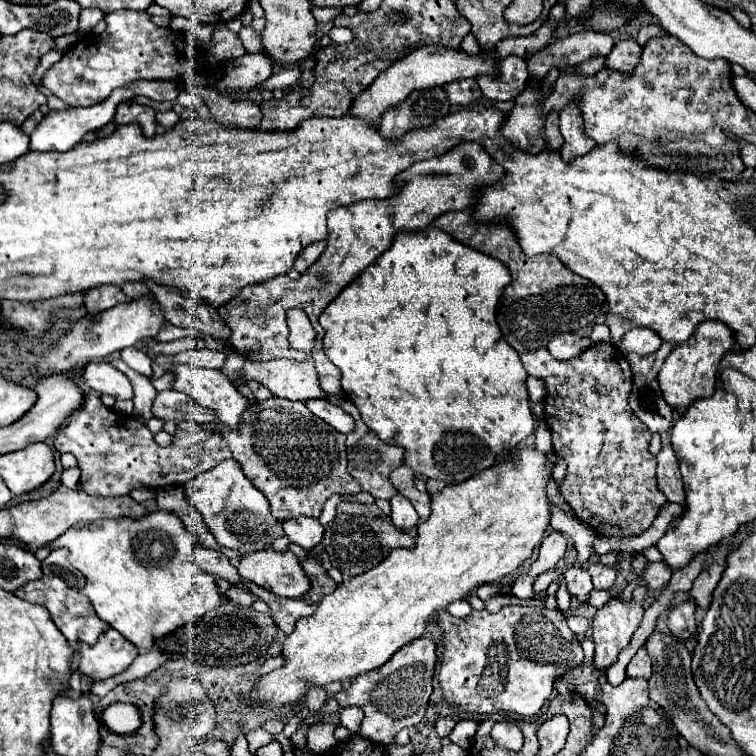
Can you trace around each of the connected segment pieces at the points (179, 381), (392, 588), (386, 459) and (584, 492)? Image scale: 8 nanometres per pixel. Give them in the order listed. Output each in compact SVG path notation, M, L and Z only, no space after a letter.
M179 364L171 370L175 374L175 382L173 382L173 390L179 390L183 394L187 394L193 402L211 408L215 412L215 416L219 418L219 422L223 422L229 428L237 428L239 426L239 418L241 414L247 410L247 398L229 382L229 378L219 372L219 370L207 370L207 368L193 368L193 366L185 366Z
M519 448L507 462L493 464L481 470L473 478L445 486L431 498L431 516L417 526L417 546L413 550L393 550L373 570L353 576L343 582L335 592L321 598L317 610L309 618L301 618L291 636L283 642L285 666L265 674L253 690L259 702L269 708L281 708L295 702L307 692L309 686L327 682L347 684L363 672L383 666L401 646L419 638L425 632L425 622L437 610L445 610L451 602L467 598L479 584L501 582L507 574L517 570L533 550L541 544L545 530L549 528L549 498L547 484L551 480L553 462L537 448Z
M367 432L353 448L347 448L347 460L349 460L347 470L359 482L363 492L369 492L373 498L381 498L381 500L391 500L397 494L397 490L389 482L389 474L391 470L403 464L403 450L399 446L383 444L373 432Z
M595 344L591 348L587 348L583 354L579 354L577 358L569 358L569 360L555 360L547 348L541 348L541 350L533 350L533 352L525 352L521 354L521 362L527 370L529 376L535 376L535 378L541 378L547 386L547 398L545 398L545 422L547 426L551 428L551 434L553 434L553 450L559 452L565 460L567 460L567 476L563 480L563 486L561 486L561 496L565 498L565 502L571 506L573 514L587 526L591 526L595 530L595 534L599 536L619 536L619 538L631 538L631 536L639 536L641 532L645 532L655 516L659 514L659 510L667 504L667 498L665 494L657 488L657 474L655 474L655 468L657 468L657 458L649 452L649 440L651 440L651 432L649 428L633 414L633 410L629 408L629 396L631 396L631 384L633 384L633 376L631 376L631 368L625 360L625 356L621 354L621 350L617 350L617 346L613 344Z

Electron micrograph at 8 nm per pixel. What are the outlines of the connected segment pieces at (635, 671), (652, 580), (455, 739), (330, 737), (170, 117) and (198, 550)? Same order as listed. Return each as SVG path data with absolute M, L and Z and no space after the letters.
M639 648L637 654L633 656L633 660L627 666L627 676L629 678L651 678L653 674L653 666L651 666L651 658L647 654L645 648Z
M651 562L643 574L643 580L649 588L661 588L663 584L667 584L671 580L673 570L669 570L669 566L665 562Z
M459 720L453 728L453 732L449 734L449 740L457 746L461 746L465 752L471 748L473 744L473 736L477 730L477 722L475 720Z
M329 714L323 722L317 722L309 728L309 750L313 754L321 754L329 748L334 748L338 740L334 737L334 730L339 724L339 714Z
M169 110L169 112L157 112L157 122L159 122L159 126L163 126L165 130L173 128L173 126L177 124L177 120L179 120L179 114L177 114L175 110Z
M197 542L193 546L193 554L195 554L195 564L201 570L213 574L215 578L227 578L227 580L231 580L231 584L239 582L237 568L233 568L229 564L229 560L227 560L225 554L217 552L217 550L209 550L209 548L205 548L205 546L197 544Z

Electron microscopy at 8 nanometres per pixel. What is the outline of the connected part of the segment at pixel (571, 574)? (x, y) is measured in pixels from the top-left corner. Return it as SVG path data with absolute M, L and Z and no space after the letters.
M571 568L571 570L567 570L567 574L565 574L565 586L567 586L567 592L571 596L575 596L581 604L587 604L589 592L593 590L591 576L589 576L587 570L583 570L583 568Z

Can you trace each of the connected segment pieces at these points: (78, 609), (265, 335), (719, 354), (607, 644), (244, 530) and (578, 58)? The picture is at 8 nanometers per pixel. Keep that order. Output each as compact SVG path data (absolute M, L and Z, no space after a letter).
M55 550L47 556L47 560L43 562L43 578L29 582L27 586L23 586L21 590L15 592L15 596L27 600L27 602L35 602L47 608L51 620L55 622L55 626L61 630L61 634L69 640L69 642L87 642L93 644L101 630L107 628L105 622L101 622L97 618L97 614L93 614L93 606L89 602L89 598L85 598L81 594L81 588L85 586L85 576L71 566L69 562L69 554L67 550Z
M465 142L455 146L451 152L441 154L431 160L421 160L413 164L407 176L403 176L405 186L399 194L387 200L361 200L357 204L335 208L327 214L327 248L323 256L297 280L283 280L283 276L271 278L261 284L245 286L239 296L229 300L227 304L217 308L217 314L231 328L231 336L227 344L253 362L265 362L278 358L287 358L303 362L307 354L294 350L287 342L287 310L301 308L313 322L317 332L315 346L311 350L315 368L319 372L321 388L327 394L341 392L341 372L339 368L325 356L323 352L323 328L319 326L319 314L325 306L347 286L351 284L375 258L379 258L389 246L391 240L399 234L399 230L419 232L425 230L437 214L445 214L451 210L465 210L475 202L477 190L489 182L497 182L505 170L479 146L473 142Z
M703 320L689 340L677 344L667 360L663 362L663 368L659 372L659 386L663 390L663 398L673 408L687 408L701 396L711 396L715 390L717 380L717 368L731 348L735 346L733 330L717 320Z
M611 598L603 608L597 610L591 622L597 668L605 670L617 662L619 650L629 644L641 618L643 606L635 600L623 602L619 598Z
M223 460L215 468L203 474L197 474L189 482L187 492L191 496L191 502L203 514L203 520L209 532L215 536L217 544L223 548L235 548L245 556L247 552L269 548L273 540L283 536L281 522L273 518L267 500L249 482L249 478L245 478L237 460Z
M581 30L569 38L557 40L535 56L527 60L529 76L541 80L551 68L567 68L573 64L581 64L589 56L607 56L615 46L615 40L609 34L599 34L593 30Z

